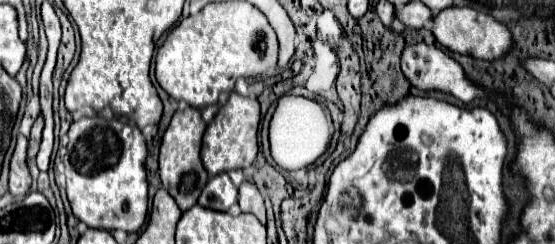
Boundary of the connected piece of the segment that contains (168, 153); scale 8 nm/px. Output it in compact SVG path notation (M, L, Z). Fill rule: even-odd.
M185 106L185 108L179 108L173 114L171 124L165 130L163 140L161 140L161 148L159 148L159 176L161 176L161 184L175 198L175 202L179 204L179 208L183 212L197 204L197 198L199 198L201 190L205 188L205 184L209 180L209 174L207 174L207 170L205 170L203 162L201 162L201 156L199 156L199 152L201 152L201 138L203 138L205 128L207 128L207 124L203 122L201 112L191 108L191 106Z

